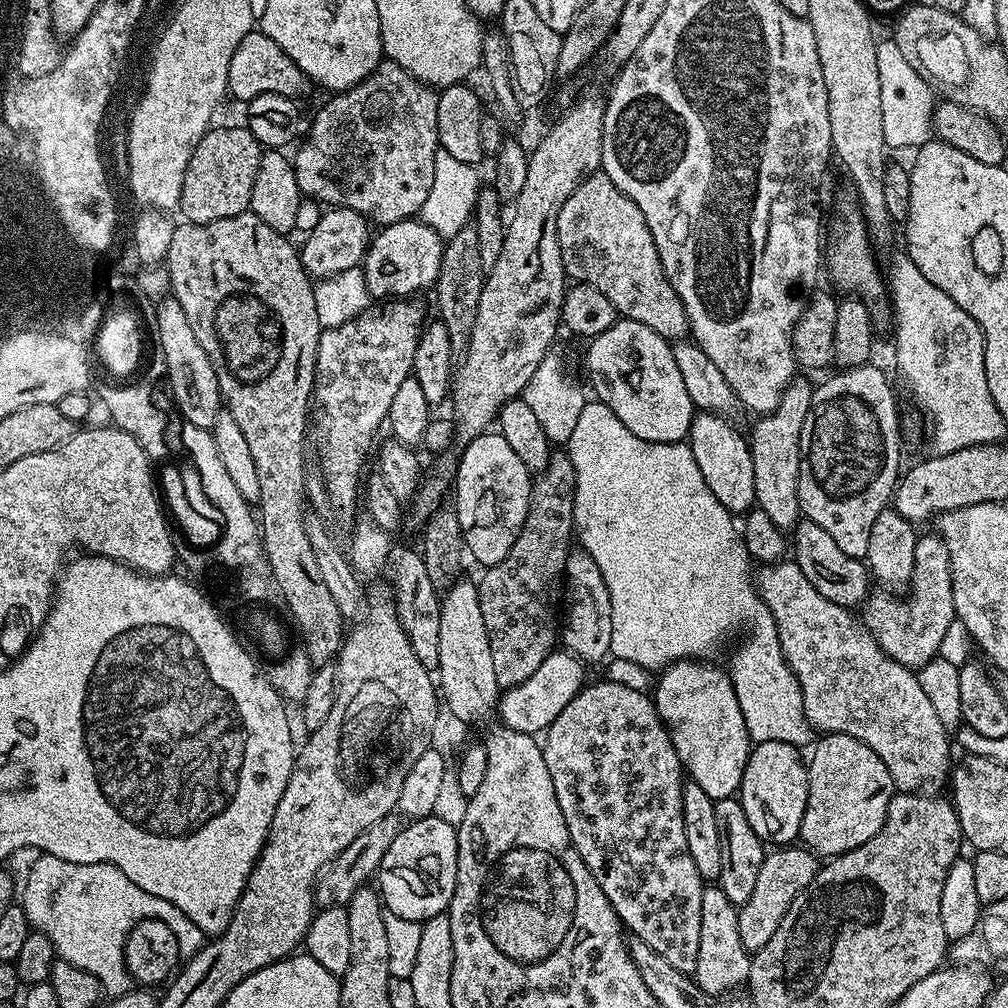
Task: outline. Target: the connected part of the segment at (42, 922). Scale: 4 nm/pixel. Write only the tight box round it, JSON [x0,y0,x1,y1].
[26,854,206,968]

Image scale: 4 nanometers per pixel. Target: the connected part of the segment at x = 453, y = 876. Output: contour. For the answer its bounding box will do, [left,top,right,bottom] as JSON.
[378,814,458,922]

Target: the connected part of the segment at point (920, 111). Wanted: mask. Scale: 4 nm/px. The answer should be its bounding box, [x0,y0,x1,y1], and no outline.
[877,42,934,150]

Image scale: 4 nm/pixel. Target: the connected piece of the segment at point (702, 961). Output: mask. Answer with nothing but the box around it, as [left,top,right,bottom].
[694,883,752,998]

